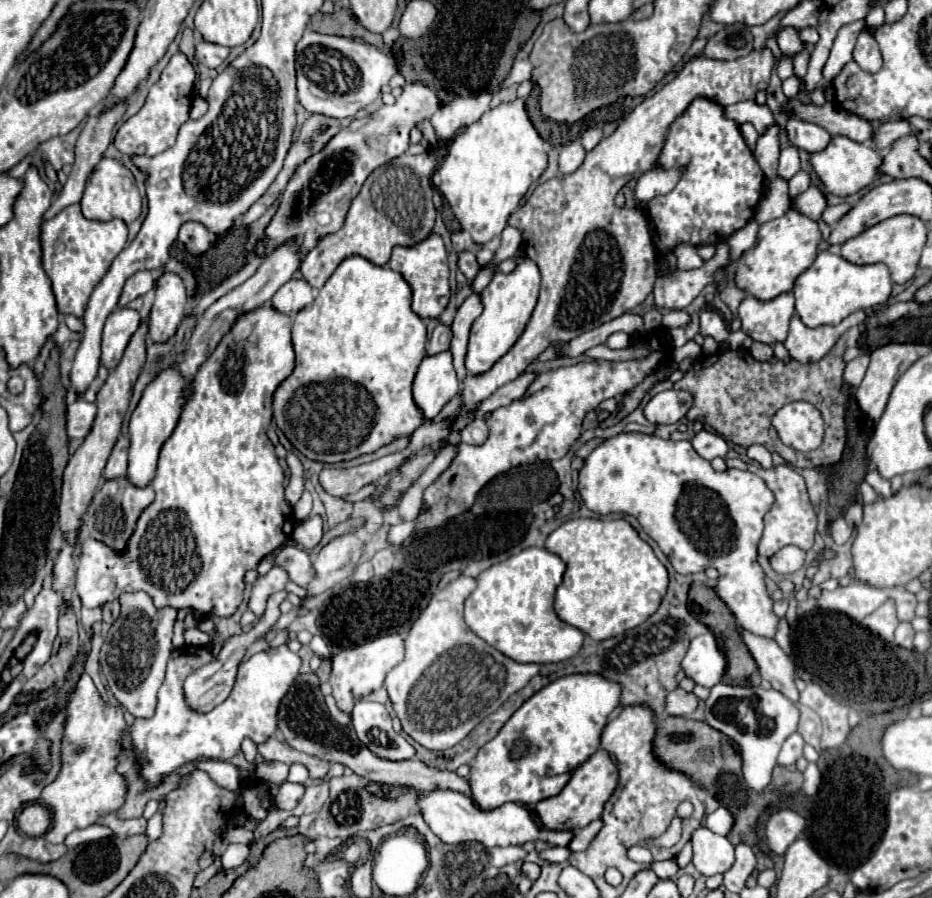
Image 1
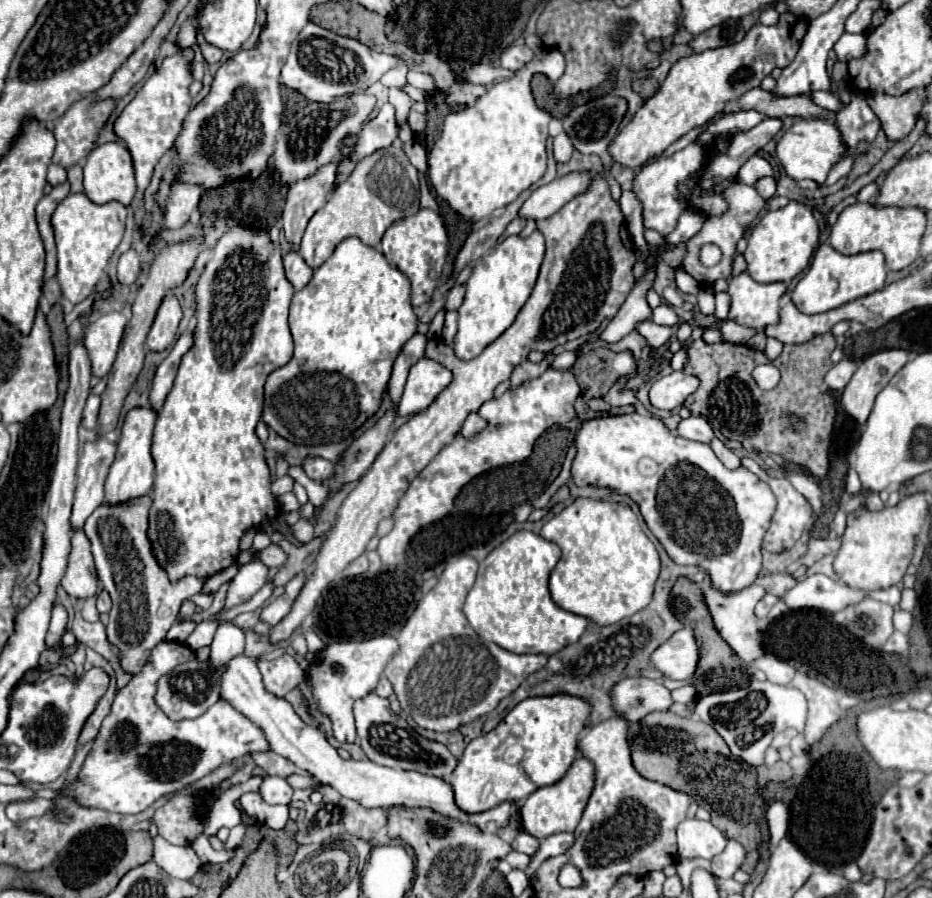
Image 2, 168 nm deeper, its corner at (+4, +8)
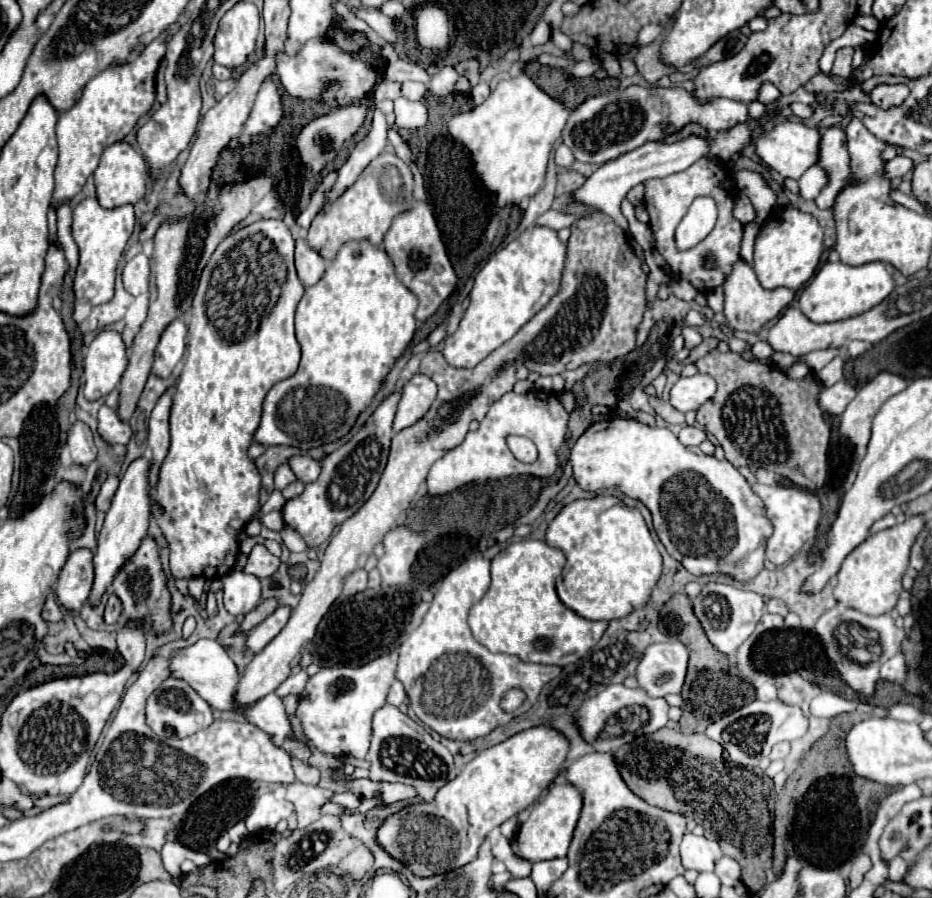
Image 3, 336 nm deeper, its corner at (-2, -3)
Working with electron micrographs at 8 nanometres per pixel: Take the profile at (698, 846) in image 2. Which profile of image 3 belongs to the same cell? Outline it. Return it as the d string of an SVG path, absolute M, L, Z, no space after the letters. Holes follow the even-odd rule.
M686 833L680 843L680 857L684 869L694 871L714 871L716 861L722 857L722 849L716 841Z

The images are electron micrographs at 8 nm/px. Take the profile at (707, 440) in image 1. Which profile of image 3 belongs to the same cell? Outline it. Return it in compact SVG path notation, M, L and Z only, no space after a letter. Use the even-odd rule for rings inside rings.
M682 427L680 435L678 435L680 443L686 447L698 447L702 441L706 441L706 431L700 427Z

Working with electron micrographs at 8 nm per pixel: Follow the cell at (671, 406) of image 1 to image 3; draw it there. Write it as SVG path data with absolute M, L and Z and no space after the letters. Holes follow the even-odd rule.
M696 373L694 377L680 377L670 391L670 405L676 411L696 411L716 393L716 381L710 375Z

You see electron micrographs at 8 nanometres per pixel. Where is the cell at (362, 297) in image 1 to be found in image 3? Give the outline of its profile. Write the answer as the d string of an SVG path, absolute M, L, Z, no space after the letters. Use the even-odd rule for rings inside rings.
M368 241L344 243L324 277L314 287L308 287L298 303L296 339L302 347L302 361L292 377L276 383L268 391L254 441L262 445L290 445L308 451L348 435L358 415L372 405L374 395L382 389L384 377L410 345L416 331L416 307L416 295L396 279L394 265L382 247L374 247Z

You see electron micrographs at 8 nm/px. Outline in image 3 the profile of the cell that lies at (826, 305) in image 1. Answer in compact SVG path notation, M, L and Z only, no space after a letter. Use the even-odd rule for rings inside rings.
M826 261L820 267L820 271L812 277L812 281L804 287L798 299L798 307L812 323L832 323L870 311L872 307L882 303L892 293L892 289L894 289L892 273L880 261L864 263L858 267L840 261Z

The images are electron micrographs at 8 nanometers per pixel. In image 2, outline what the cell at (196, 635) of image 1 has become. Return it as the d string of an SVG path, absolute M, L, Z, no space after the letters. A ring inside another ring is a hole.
M250 562L238 568L238 574L230 580L230 588L226 592L226 610L250 600L264 584L266 584L268 568L260 562Z

